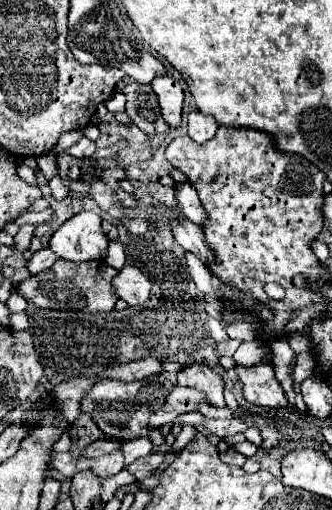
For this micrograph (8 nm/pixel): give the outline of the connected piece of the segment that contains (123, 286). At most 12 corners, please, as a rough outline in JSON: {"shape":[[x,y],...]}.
{"shape":[[134,265],[112,279],[114,291],[132,307],[150,299],[150,279]]}

